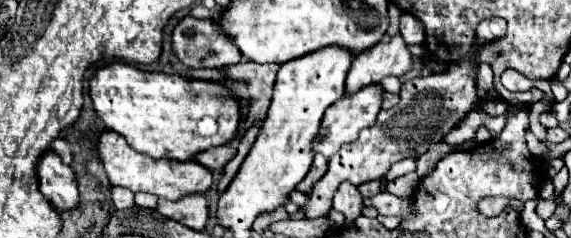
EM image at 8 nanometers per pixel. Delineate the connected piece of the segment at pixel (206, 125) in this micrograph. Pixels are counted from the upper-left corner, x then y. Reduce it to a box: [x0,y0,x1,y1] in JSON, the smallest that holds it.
[91,62,239,162]

